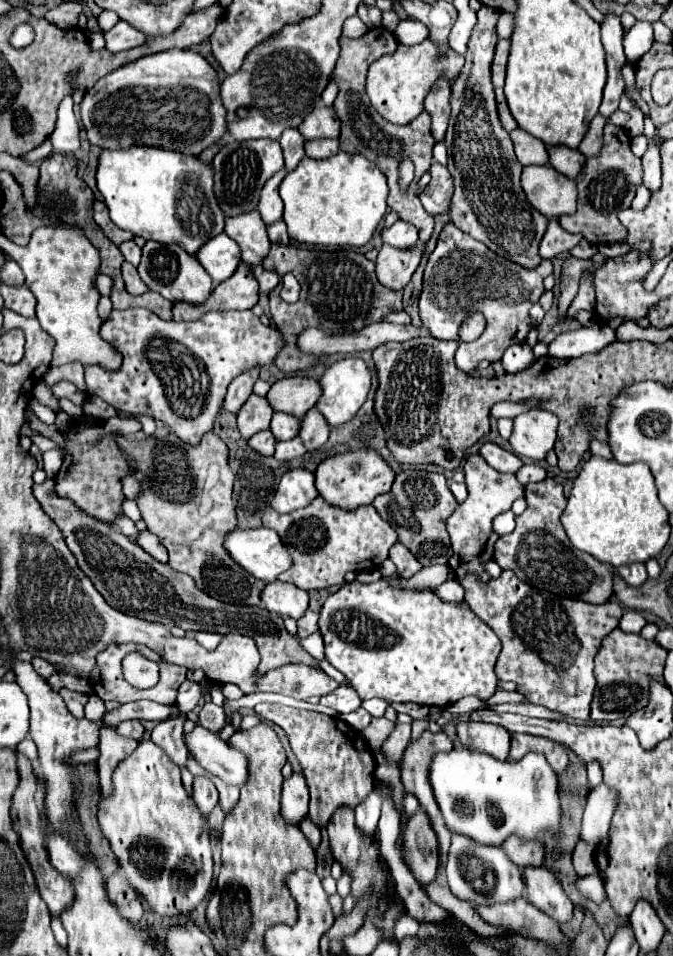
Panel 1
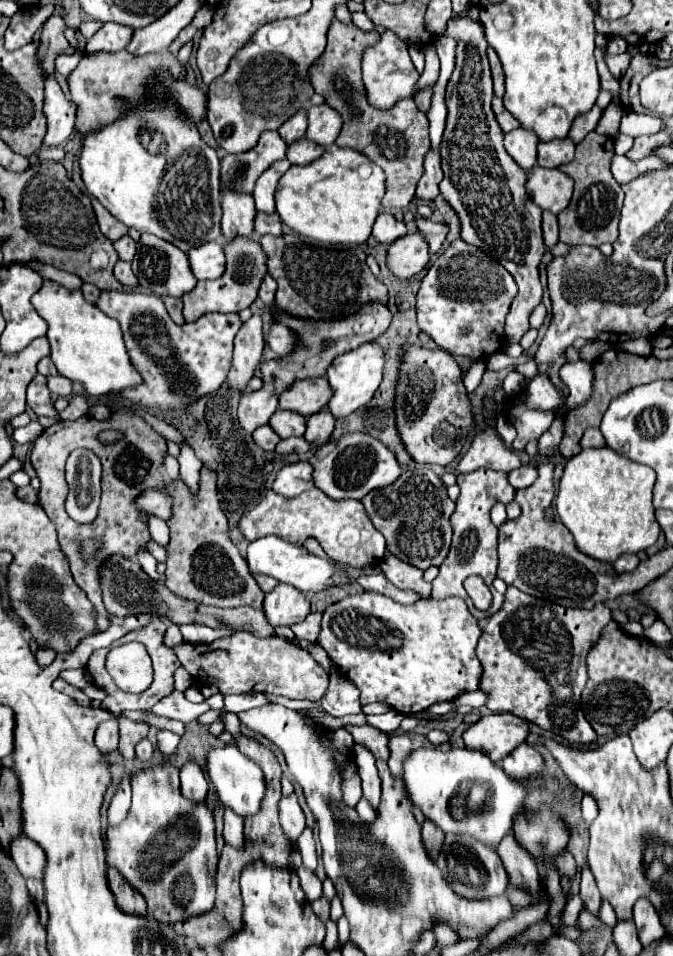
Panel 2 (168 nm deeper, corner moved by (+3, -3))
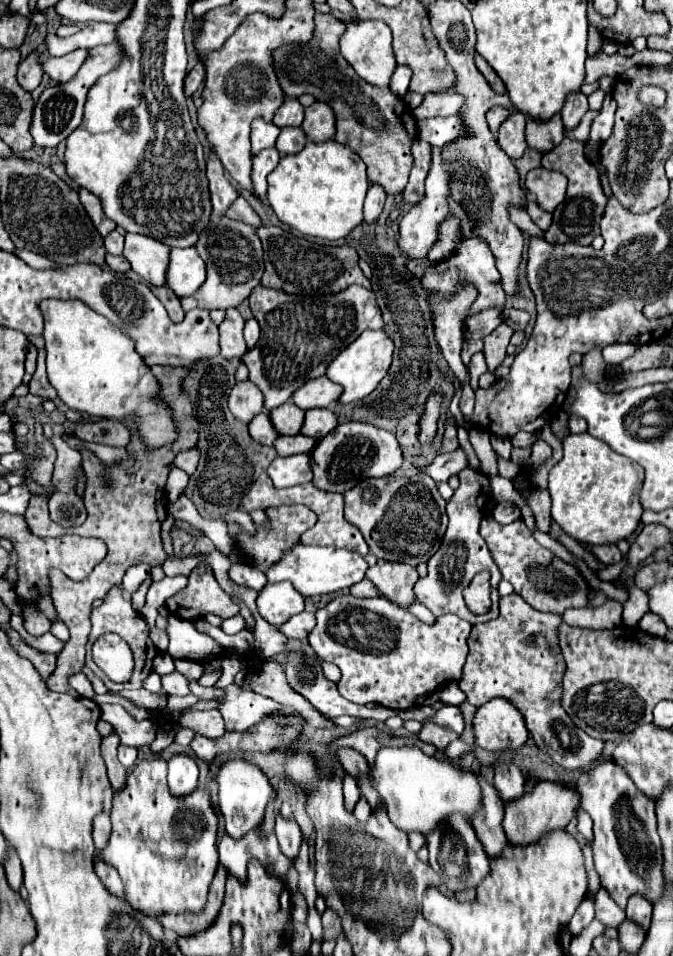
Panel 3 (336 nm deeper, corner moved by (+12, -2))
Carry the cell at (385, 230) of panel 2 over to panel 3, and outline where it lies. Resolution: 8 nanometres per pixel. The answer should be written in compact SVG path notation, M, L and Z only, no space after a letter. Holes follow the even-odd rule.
M371 185L365 197L365 223L375 223L383 211L383 203L385 203L385 191L377 185Z

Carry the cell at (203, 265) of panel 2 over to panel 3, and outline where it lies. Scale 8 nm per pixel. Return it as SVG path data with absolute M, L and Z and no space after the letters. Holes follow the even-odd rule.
M195 247L171 249L171 263L167 269L167 287L175 291L177 297L195 293L205 281L205 261L201 261Z

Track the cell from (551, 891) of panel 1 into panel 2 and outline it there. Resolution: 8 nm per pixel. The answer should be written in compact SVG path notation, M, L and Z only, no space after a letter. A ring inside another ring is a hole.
M512 832L506 834L506 838L502 838L502 842L496 846L496 852L506 866L510 884L536 894L540 888L536 862L530 858L530 854L526 854L526 850L522 850L522 846L518 846Z

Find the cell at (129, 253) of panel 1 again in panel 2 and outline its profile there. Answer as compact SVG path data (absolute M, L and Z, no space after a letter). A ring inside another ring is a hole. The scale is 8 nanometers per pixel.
M126 234L126 236L122 236L120 240L116 240L116 242L114 242L114 248L116 248L116 252L118 252L120 260L130 262L130 260L134 258L134 252L136 252L136 242Z

